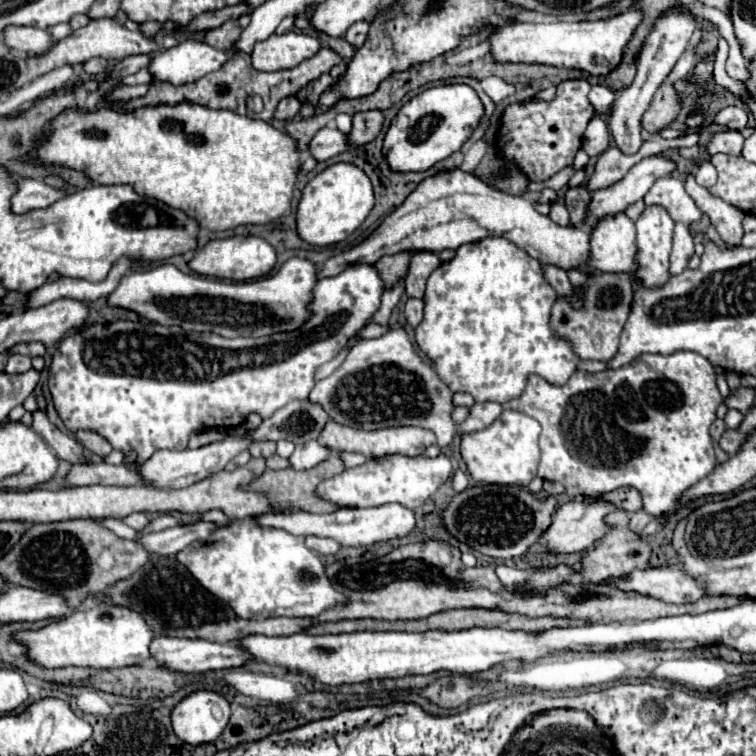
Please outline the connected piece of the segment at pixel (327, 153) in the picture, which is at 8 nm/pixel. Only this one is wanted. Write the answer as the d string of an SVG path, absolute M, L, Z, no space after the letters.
M322 128L310 142L310 152L316 160L328 160L340 152L350 150L352 144L348 140L346 132L340 132L338 128Z

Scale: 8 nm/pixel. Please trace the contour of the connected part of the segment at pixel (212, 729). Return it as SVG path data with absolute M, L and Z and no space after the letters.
M200 690L186 696L172 710L172 726L186 744L210 744L224 732L230 718L230 704L224 696Z

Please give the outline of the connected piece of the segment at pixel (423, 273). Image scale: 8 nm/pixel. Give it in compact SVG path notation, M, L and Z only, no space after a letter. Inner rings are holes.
M416 252L410 258L406 274L406 294L412 298L422 298L428 276L440 266L440 258L432 252Z

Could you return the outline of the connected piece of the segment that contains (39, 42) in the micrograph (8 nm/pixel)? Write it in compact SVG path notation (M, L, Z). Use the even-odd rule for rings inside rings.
M8 26L4 32L4 42L14 50L32 50L32 52L48 52L56 42L48 30L40 28L24 28L24 26Z

